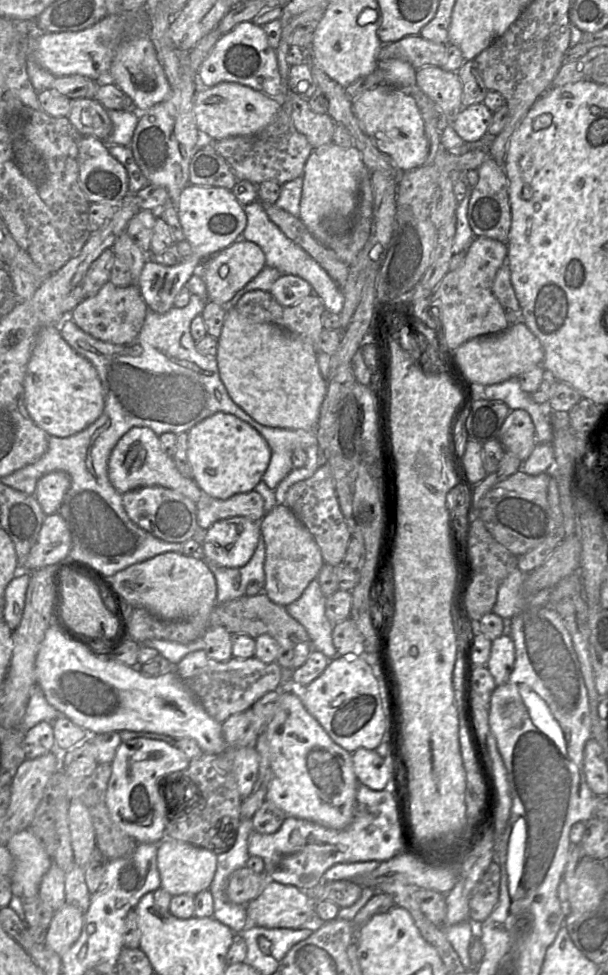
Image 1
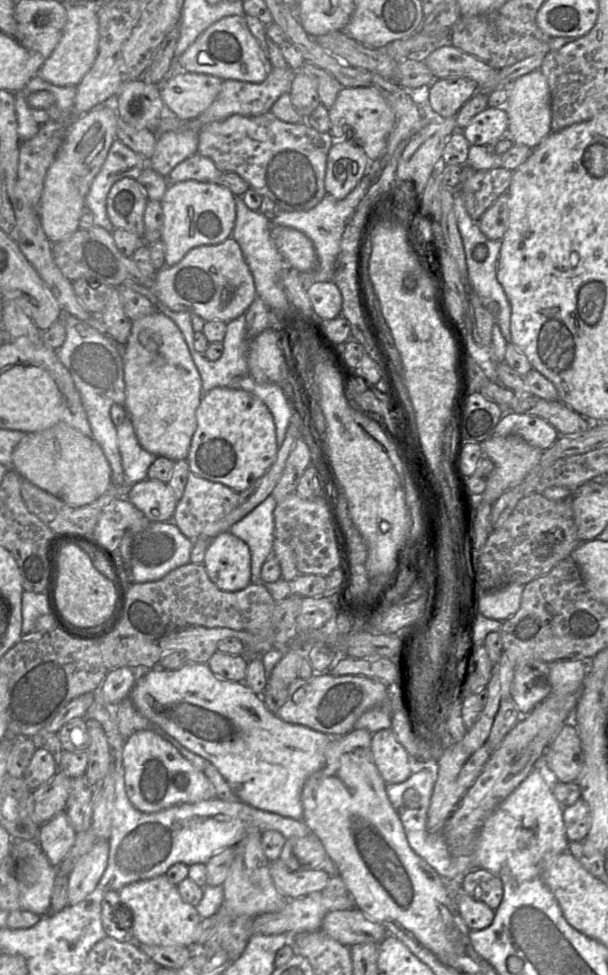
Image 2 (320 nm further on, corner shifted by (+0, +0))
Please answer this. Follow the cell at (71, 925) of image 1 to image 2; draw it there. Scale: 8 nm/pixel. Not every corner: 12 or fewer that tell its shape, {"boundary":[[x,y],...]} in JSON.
{"boundary":[[97,840],[68,877],[68,904],[83,901],[108,863],[109,840]]}

